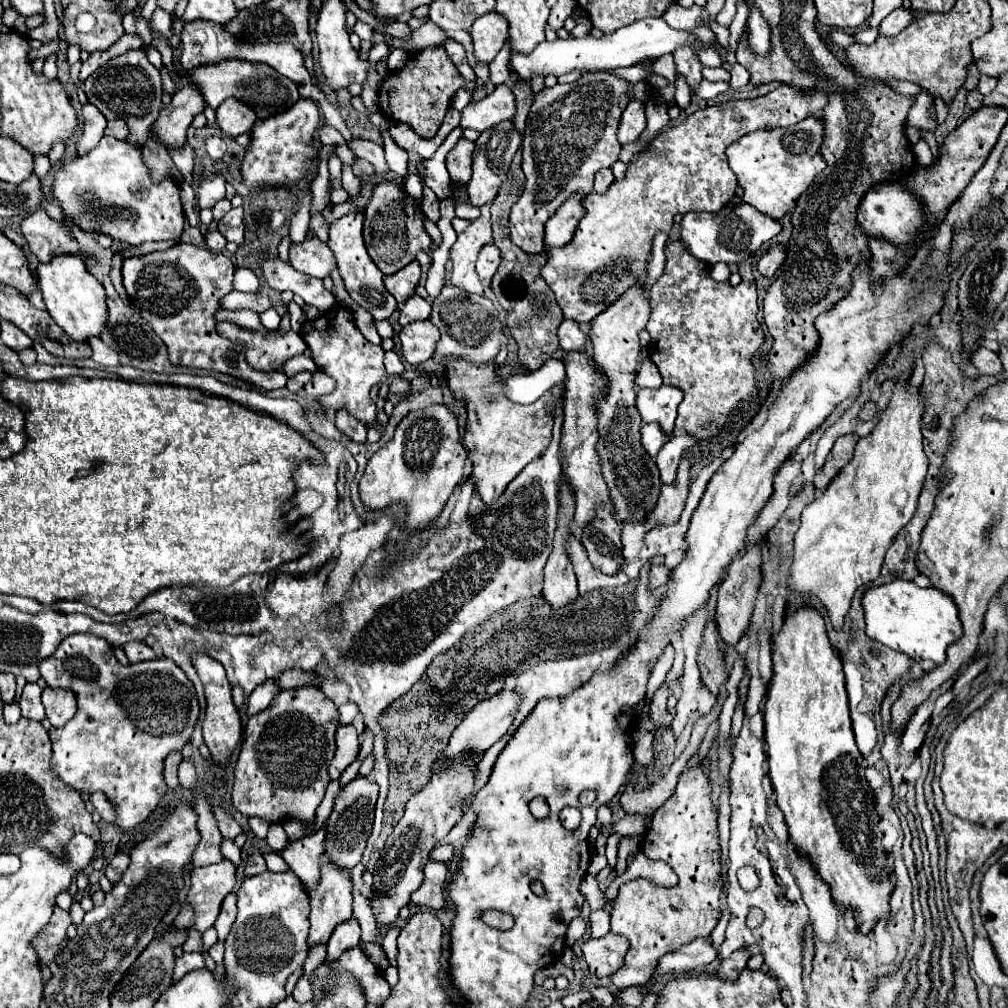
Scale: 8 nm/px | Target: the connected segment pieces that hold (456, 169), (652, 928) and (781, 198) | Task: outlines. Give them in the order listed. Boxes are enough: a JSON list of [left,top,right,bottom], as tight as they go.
[[447,138,475,184],[611,758,723,988],[727,116,825,218]]

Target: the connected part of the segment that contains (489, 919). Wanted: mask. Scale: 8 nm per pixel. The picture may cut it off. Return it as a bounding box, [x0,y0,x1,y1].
[481,912,515,930]

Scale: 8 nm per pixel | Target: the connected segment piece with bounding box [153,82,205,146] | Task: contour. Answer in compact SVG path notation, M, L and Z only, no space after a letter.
M195 84L181 86L171 102L163 106L157 124L153 124L153 134L165 146L181 146L185 142L185 132L193 118L205 110L205 100Z

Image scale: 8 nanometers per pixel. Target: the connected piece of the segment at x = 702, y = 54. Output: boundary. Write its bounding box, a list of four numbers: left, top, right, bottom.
[698,49,723,67]

